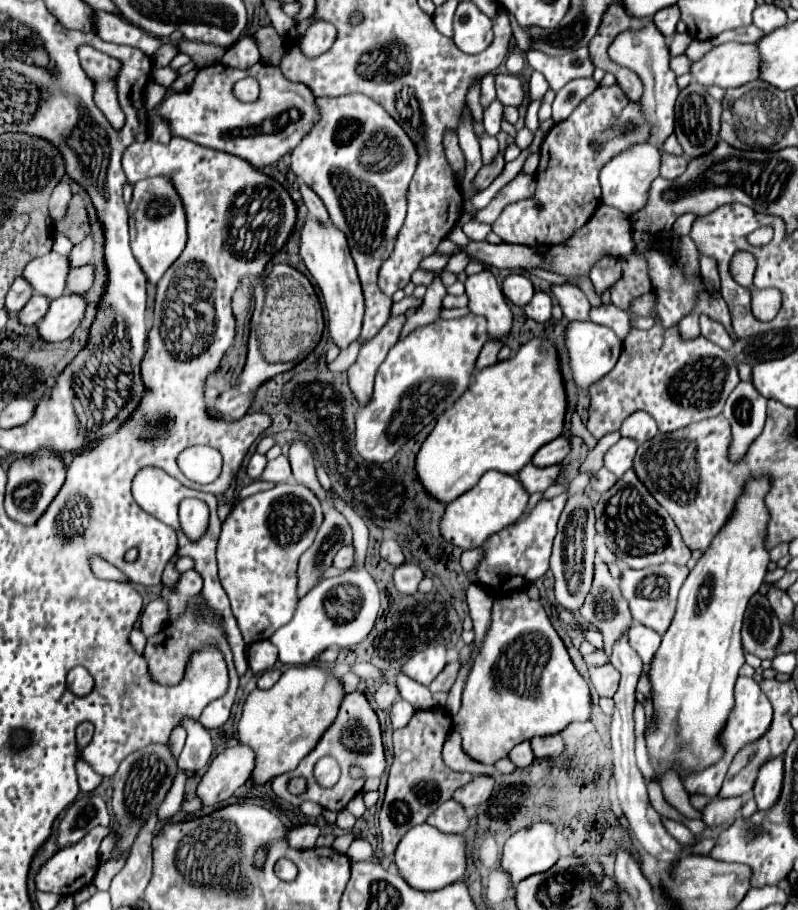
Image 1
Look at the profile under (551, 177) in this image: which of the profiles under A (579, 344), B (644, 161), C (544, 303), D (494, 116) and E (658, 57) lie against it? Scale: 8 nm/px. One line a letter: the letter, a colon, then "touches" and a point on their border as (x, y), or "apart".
A: apart
B: touches (609, 161)
C: apart
D: apart
E: touches (647, 120)

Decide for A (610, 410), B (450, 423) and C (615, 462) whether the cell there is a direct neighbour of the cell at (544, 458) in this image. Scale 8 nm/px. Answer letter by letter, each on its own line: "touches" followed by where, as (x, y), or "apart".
A: apart
B: touches (543, 445)
C: apart

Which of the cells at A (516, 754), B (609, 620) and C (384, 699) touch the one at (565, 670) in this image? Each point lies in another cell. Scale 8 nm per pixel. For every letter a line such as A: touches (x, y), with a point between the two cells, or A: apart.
A: touches (517, 744)
B: apart
C: apart

